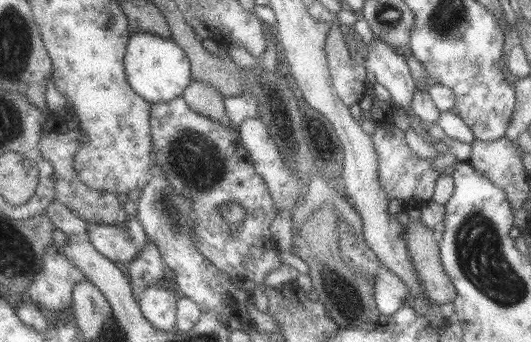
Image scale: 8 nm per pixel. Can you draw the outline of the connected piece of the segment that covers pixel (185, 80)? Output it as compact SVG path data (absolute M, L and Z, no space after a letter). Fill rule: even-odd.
M138 32L131 36L125 55L125 66L134 90L151 103L172 101L184 95L193 80L191 59L185 49L173 38L165 38L155 33Z

